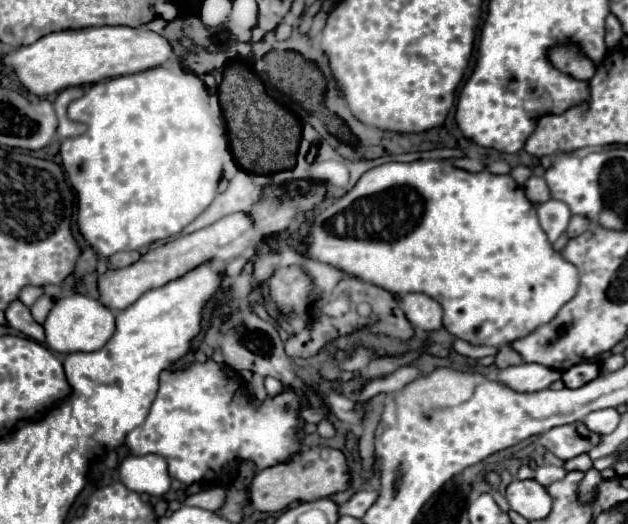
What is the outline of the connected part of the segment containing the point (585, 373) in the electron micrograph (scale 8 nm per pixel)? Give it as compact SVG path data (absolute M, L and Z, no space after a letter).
M583 362L583 364L577 364L577 366L569 368L567 372L563 372L563 382L567 388L581 388L587 382L591 382L593 378L597 378L597 374L599 374L597 362Z

